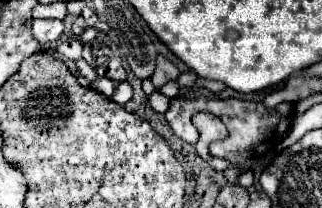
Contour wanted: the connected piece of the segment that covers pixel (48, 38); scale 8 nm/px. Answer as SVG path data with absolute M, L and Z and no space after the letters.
M34 19L32 25L32 37L38 43L52 43L56 41L64 31L64 23L58 19Z

